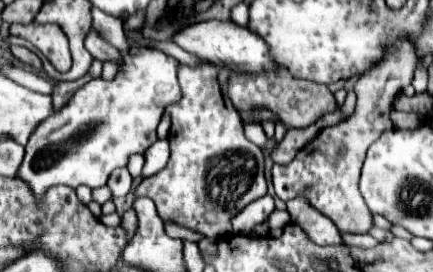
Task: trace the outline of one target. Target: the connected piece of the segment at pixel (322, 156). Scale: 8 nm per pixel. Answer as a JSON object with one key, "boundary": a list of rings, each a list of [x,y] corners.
{"boundary":[[[408,35],[398,37],[386,45],[384,59],[378,65],[372,65],[364,71],[356,83],[356,111],[336,127],[322,129],[312,143],[308,143],[292,163],[274,165],[272,167],[272,185],[276,195],[282,201],[290,201],[296,195],[304,193],[312,207],[316,207],[322,215],[330,217],[340,231],[350,233],[368,233],[372,227],[372,215],[366,207],[360,191],[358,191],[358,177],[366,157],[368,147],[380,137],[380,133],[392,127],[390,111],[394,95],[404,89],[414,75],[416,67],[416,53],[414,43]]]}

